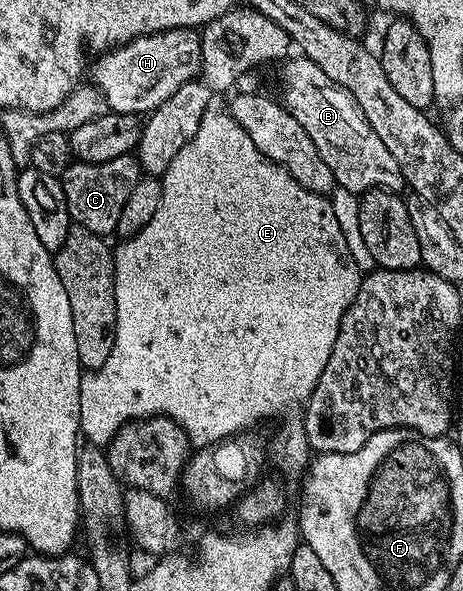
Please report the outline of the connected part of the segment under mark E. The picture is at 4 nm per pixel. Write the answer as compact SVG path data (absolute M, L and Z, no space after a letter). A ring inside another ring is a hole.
M211 107L206 110L205 115L200 119L200 125L196 127L196 133L192 135L192 139L188 143L184 143L184 147L180 147L178 160L170 164L165 176L161 178L161 182L162 198L160 199L160 207L156 207L156 215L152 215L152 221L136 235L125 238L121 242L122 246L119 249L115 248L113 250L116 335L112 343L112 355L108 355L108 359L104 359L104 367L83 372L82 382L80 383L80 419L78 424L81 436L91 445L99 447L109 445L111 439L117 435L124 422L141 421L144 417L171 417L190 436L190 440L195 446L215 445L217 441L224 441L228 437L235 437L238 433L253 430L257 421L266 421L269 417L278 417L285 409L290 409L293 405L299 404L298 406L301 406L310 400L312 391L328 363L328 355L332 355L332 347L336 343L336 335L338 334L344 311L348 311L348 307L356 299L364 276L356 263L356 259L352 259L352 251L348 251L348 239L344 239L344 231L340 227L340 222L336 220L336 211L332 211L329 196L313 193L304 187L300 187L300 183L296 183L296 179L292 179L290 173L275 165L274 162L269 161L252 143L252 139L248 137L248 131L244 131L244 127L240 127L240 123L236 123L236 119L231 117L229 112L222 110L221 113L217 107Z

